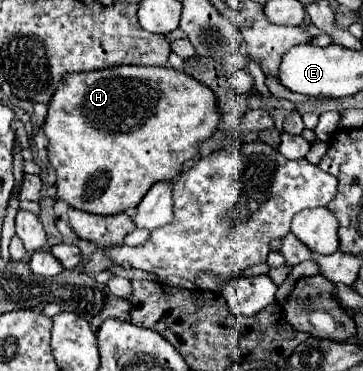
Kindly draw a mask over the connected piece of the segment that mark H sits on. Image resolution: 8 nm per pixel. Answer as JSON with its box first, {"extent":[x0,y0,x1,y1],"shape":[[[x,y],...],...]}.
{"extent":[44,66,218,214],"shape":[[[118,66],[68,74],[64,88],[50,100],[44,134],[50,140],[50,164],[56,168],[56,198],[92,214],[130,212],[156,182],[172,182],[184,164],[198,156],[200,144],[218,128],[216,94],[182,70],[164,66]]]}

